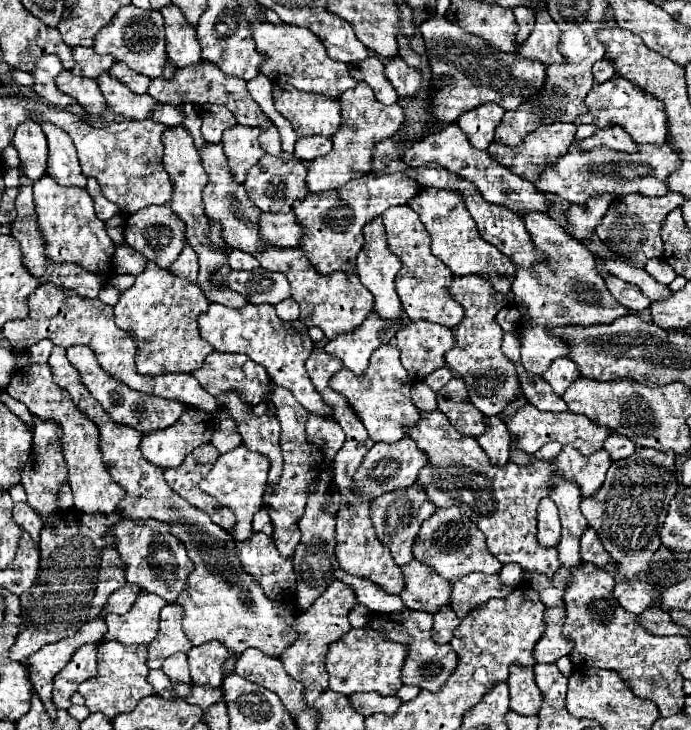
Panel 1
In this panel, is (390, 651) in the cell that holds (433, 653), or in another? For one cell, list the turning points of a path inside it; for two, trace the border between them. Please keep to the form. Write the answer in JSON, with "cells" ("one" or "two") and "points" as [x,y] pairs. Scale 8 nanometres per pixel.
{"cells":"two","points":[[383,633],[383,636],[388,641],[394,640],[400,643],[400,645],[407,646],[407,657],[404,657],[401,672]]}

